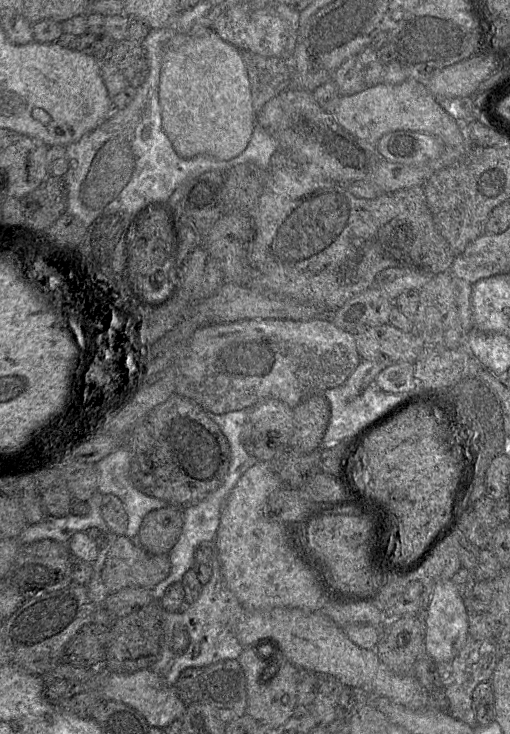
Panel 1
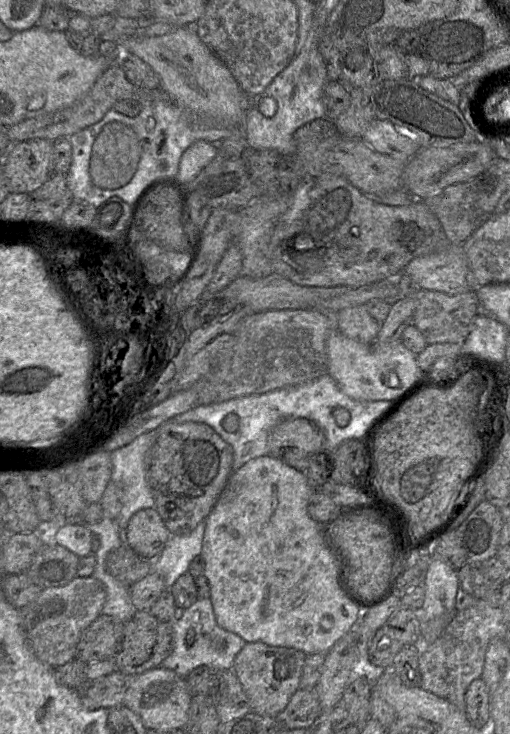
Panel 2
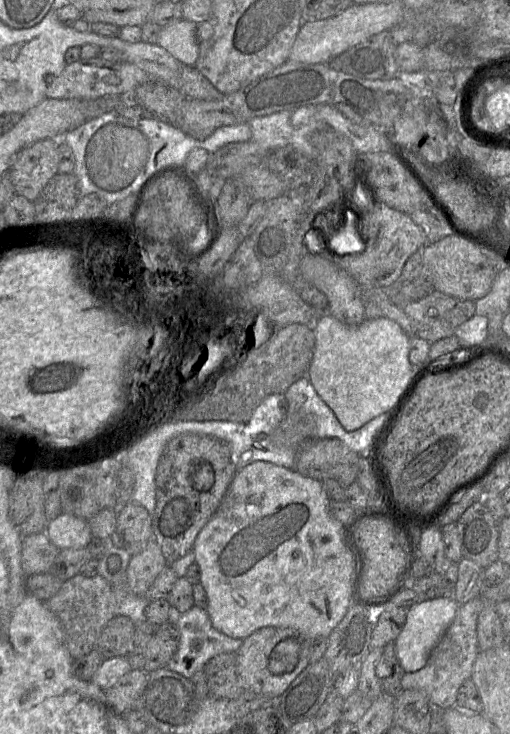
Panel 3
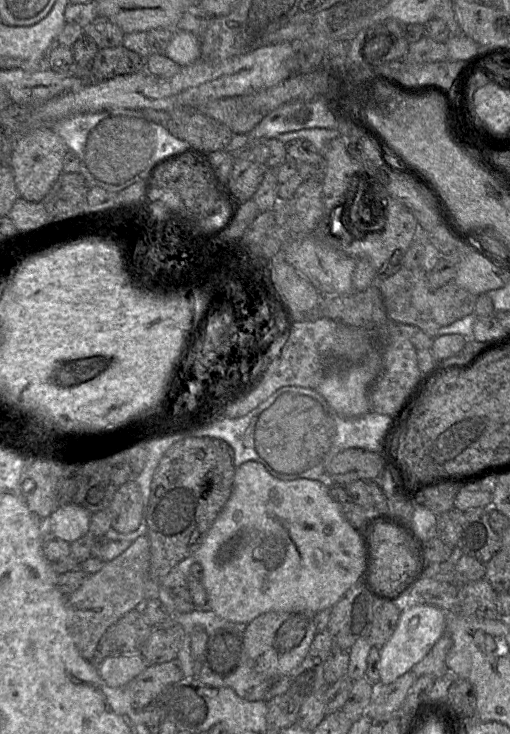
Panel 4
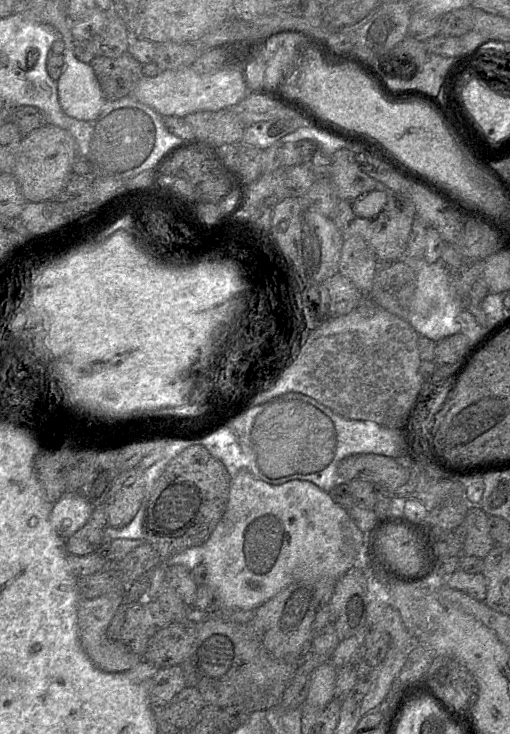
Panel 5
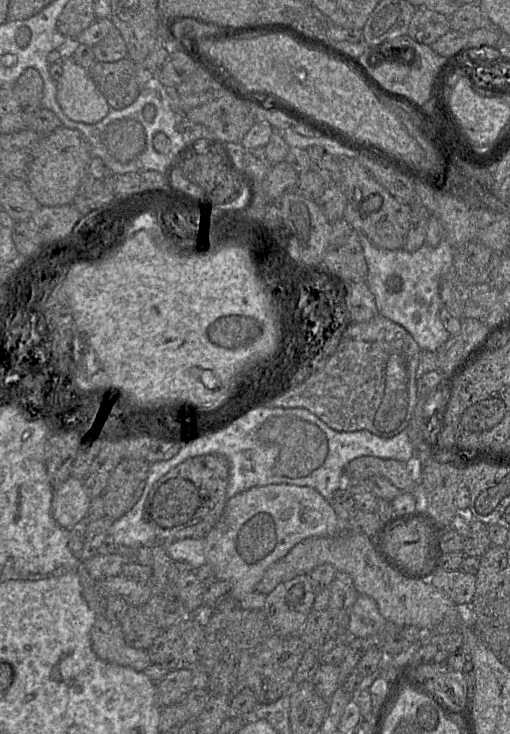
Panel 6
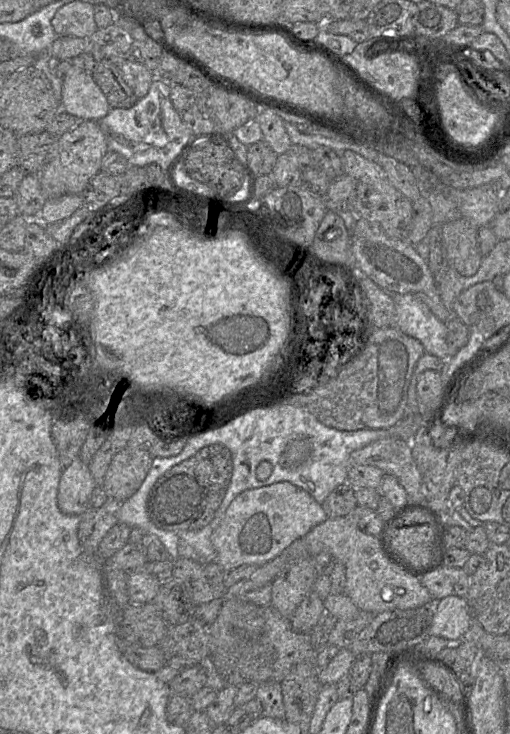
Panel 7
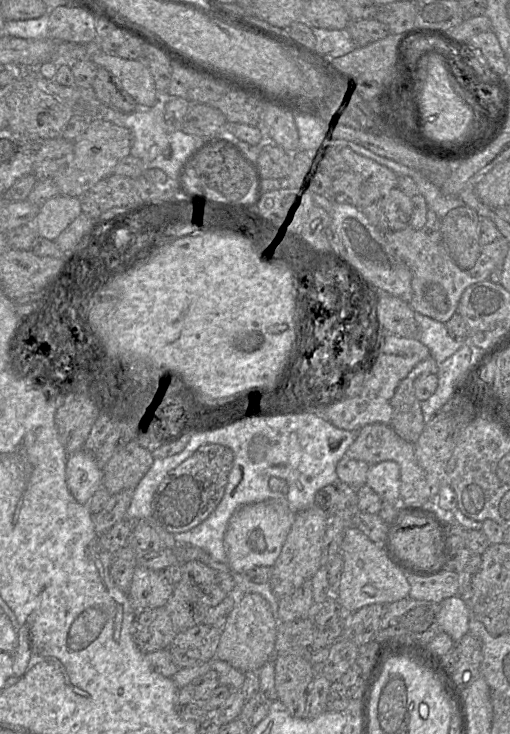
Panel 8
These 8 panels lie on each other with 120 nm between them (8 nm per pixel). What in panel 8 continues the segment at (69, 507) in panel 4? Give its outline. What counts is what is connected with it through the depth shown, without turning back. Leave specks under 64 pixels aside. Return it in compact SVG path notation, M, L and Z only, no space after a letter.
M85 448L69 454L66 462L66 482L75 500L87 505L102 486L102 468Z

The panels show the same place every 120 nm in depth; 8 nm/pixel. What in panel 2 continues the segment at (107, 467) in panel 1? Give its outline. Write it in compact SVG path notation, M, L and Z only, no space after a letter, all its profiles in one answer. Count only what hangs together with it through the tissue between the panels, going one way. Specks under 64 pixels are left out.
M151 430L149 432L146 432L140 435L131 443L111 452L111 463L112 463L111 481L118 484L123 490L122 510L118 518L115 520L120 529L120 539L121 539L121 530L124 531L130 518L135 512L137 512L138 510L146 509L146 508L155 508L154 496L150 490L150 487L146 479L146 454L151 448L151 446L154 444L157 438L157 434L158 434L158 430Z

